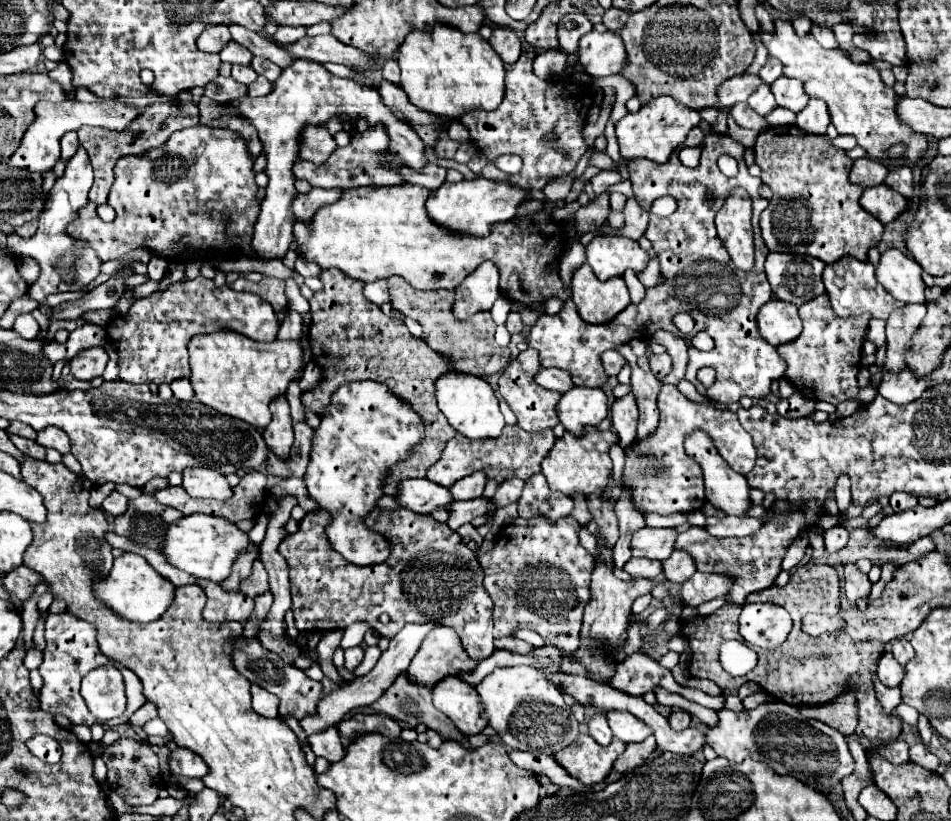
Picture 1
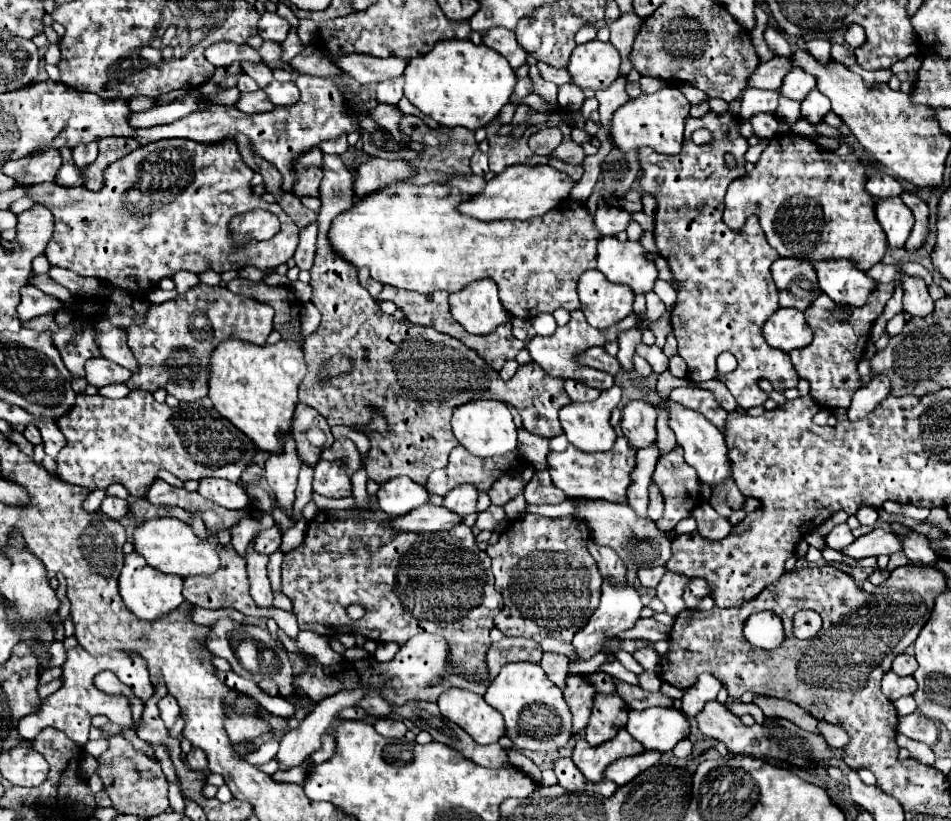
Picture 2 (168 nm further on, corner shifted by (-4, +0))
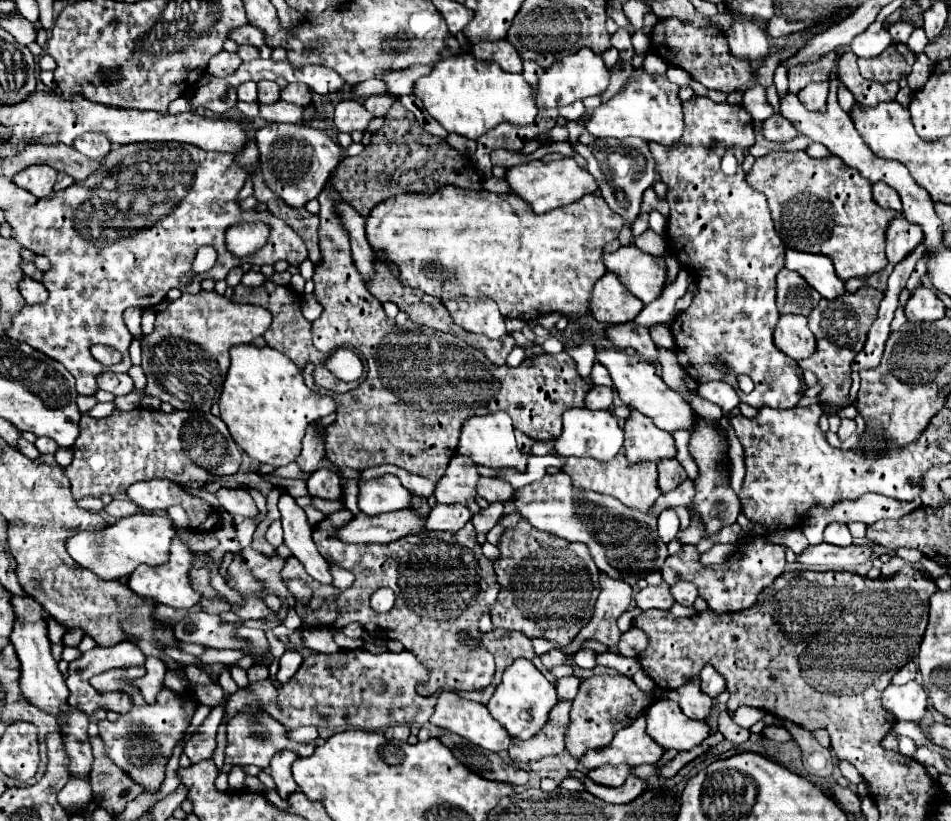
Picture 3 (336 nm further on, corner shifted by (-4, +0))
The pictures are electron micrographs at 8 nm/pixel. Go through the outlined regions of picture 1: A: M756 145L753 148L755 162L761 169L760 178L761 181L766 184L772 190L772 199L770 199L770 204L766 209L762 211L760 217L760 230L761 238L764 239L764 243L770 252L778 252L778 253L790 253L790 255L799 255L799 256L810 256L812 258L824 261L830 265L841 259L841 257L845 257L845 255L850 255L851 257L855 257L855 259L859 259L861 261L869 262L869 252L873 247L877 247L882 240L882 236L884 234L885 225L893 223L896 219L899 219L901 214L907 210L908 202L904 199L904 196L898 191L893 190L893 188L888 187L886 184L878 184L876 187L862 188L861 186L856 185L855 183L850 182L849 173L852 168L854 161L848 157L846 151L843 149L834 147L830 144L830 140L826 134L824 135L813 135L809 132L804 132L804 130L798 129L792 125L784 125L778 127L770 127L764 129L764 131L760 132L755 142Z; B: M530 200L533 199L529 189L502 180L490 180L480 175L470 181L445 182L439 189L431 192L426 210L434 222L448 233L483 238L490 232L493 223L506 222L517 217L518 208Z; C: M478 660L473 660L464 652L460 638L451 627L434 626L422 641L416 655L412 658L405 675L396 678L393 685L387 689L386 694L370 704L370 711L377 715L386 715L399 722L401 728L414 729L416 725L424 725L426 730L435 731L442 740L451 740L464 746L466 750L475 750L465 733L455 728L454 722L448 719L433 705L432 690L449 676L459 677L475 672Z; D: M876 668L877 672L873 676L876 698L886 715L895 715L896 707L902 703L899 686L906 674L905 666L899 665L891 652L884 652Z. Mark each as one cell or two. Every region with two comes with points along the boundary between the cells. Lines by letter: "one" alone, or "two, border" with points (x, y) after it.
A: two, border (864, 188), (858, 202), (884, 226)
B: one
C: two, border (405, 674), (413, 683), (427, 686), (431, 690)
D: two, border (876, 672), (877, 678), (883, 684), (898, 688)

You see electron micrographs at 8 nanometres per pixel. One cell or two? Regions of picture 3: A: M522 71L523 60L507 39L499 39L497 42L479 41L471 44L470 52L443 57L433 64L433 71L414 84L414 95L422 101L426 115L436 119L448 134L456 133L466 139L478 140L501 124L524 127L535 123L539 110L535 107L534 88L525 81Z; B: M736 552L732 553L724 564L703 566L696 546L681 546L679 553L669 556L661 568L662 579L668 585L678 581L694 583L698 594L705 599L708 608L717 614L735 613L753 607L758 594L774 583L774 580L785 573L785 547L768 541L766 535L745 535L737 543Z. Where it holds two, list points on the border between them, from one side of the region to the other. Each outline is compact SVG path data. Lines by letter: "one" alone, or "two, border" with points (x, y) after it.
A: two, border (470, 51), (479, 61), (491, 61), (507, 72), (517, 72), (520, 74)
B: one

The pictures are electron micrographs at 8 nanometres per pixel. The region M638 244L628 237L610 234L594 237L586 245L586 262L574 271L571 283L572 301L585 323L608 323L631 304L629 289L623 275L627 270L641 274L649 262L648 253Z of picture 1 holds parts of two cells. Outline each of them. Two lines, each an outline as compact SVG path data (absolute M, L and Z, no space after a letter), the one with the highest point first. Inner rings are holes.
M618 234L594 237L585 248L586 264L600 281L623 277L627 270L641 274L649 256L638 244Z
M586 262L573 275L572 301L585 323L608 323L631 304L623 277L600 281Z

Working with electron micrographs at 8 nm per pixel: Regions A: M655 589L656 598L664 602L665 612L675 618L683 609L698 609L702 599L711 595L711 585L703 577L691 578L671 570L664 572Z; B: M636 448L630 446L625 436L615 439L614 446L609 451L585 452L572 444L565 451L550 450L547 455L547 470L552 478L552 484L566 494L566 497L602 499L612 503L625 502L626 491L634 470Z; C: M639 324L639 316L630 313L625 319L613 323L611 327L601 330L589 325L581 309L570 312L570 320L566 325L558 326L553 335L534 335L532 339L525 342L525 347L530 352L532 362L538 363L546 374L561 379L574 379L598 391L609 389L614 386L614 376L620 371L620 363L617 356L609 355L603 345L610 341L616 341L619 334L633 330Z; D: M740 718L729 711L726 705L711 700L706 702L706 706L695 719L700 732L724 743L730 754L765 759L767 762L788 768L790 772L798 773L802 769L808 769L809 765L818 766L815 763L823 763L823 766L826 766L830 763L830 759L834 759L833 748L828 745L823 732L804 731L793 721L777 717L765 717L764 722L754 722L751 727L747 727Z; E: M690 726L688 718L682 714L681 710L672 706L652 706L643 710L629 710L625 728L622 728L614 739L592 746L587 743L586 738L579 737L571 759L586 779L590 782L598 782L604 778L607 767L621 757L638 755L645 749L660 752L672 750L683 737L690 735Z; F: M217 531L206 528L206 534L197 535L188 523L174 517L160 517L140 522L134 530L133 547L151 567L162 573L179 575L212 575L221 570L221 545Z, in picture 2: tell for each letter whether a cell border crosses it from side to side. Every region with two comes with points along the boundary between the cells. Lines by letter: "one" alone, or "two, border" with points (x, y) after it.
A: two, border (690, 577), (683, 588), (682, 594), (682, 601), (687, 607)
B: one
C: two, border (602, 346), (592, 346), (584, 350), (577, 357), (587, 366), (604, 370), (613, 376)
D: one
E: two, border (625, 727), (635, 738), (645, 748)
F: one

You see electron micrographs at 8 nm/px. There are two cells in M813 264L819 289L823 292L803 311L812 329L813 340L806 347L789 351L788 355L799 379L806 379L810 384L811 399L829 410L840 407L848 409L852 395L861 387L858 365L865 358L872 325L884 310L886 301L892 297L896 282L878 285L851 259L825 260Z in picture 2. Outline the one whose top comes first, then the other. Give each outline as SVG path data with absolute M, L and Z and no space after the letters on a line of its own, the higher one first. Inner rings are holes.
M851 259L825 260L813 264L819 289L836 304L863 307L877 290L876 280L868 277L868 273L859 269Z
M896 282L879 284L863 307L836 304L823 292L803 311L812 329L813 340L806 347L789 351L788 355L799 379L806 379L810 384L809 396L822 408L850 407L852 395L861 387L858 365L865 358L872 325L884 310L886 301L892 297L895 287Z

